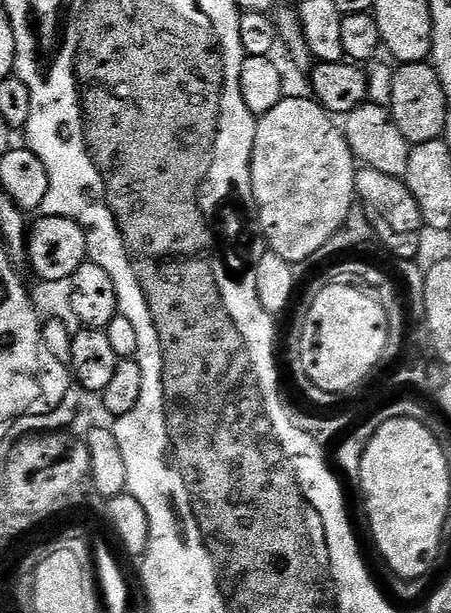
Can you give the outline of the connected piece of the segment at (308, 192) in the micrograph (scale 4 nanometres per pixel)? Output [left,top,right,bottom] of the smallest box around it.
[250,96,358,264]

